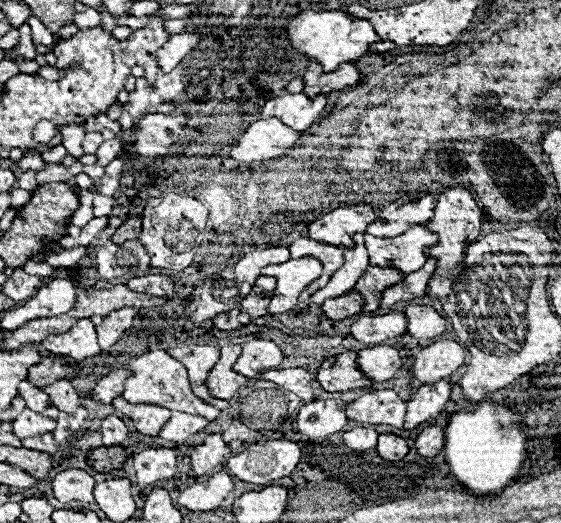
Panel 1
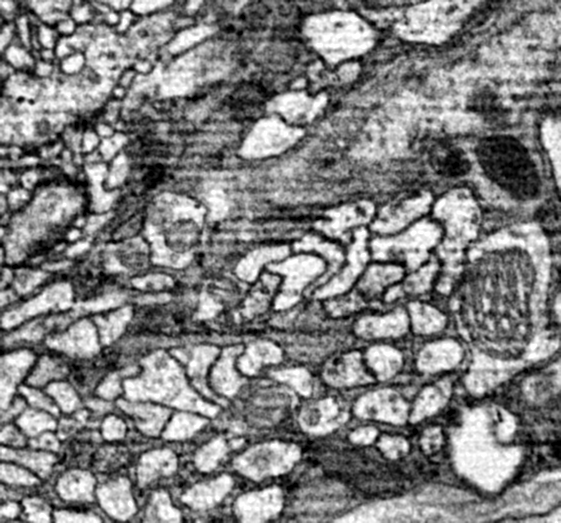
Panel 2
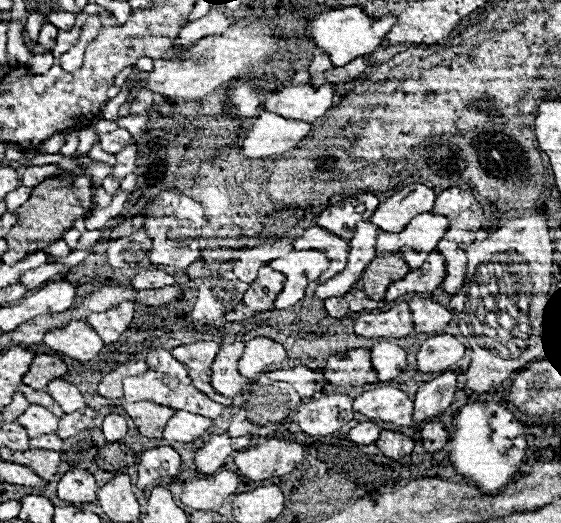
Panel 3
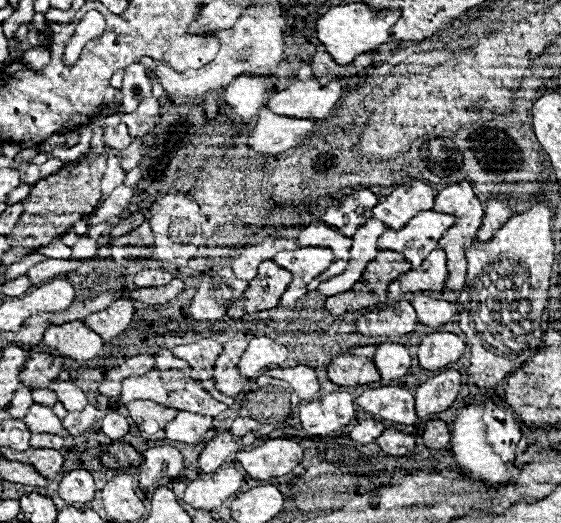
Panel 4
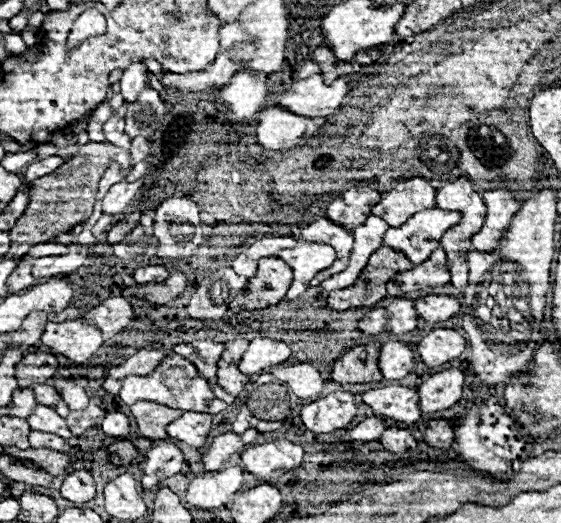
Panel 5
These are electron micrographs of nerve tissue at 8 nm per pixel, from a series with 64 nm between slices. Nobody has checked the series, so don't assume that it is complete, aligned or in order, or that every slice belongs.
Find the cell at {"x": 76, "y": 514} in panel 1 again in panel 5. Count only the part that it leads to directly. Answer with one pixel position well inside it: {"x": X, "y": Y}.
{"x": 86, "y": 522}

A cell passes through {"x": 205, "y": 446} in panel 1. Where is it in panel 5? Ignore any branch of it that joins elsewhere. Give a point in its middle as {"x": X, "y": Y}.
{"x": 223, "y": 447}

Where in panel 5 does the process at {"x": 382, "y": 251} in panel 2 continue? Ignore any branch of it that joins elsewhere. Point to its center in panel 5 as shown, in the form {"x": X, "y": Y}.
{"x": 423, "y": 234}

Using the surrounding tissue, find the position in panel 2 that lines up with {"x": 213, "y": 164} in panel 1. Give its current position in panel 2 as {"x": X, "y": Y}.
{"x": 213, "y": 164}

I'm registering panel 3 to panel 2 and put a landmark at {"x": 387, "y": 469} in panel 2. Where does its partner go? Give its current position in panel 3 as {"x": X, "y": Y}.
{"x": 387, "y": 469}

